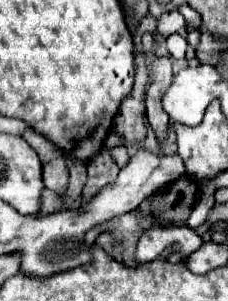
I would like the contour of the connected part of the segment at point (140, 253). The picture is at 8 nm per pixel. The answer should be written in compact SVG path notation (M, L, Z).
M156 225L139 239L135 259L139 259L141 263L153 261L171 243L181 243L183 245L183 255L187 255L187 253L197 251L203 245L203 239L189 227Z

